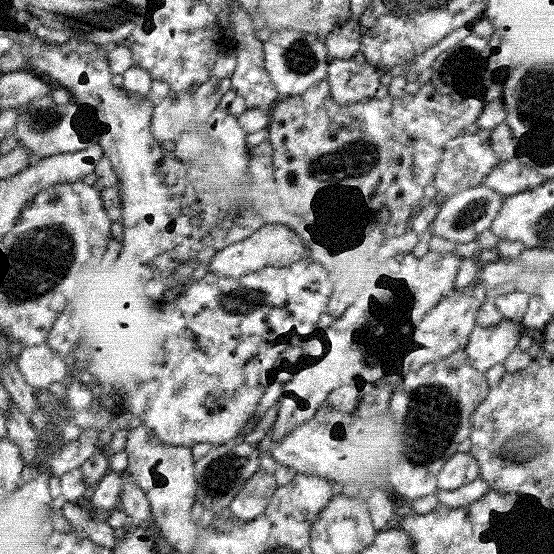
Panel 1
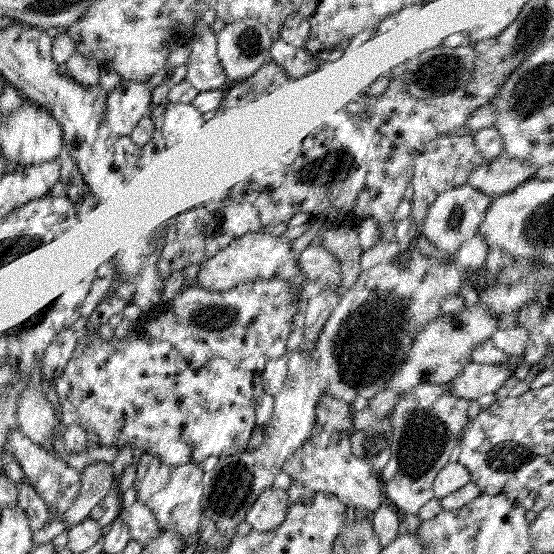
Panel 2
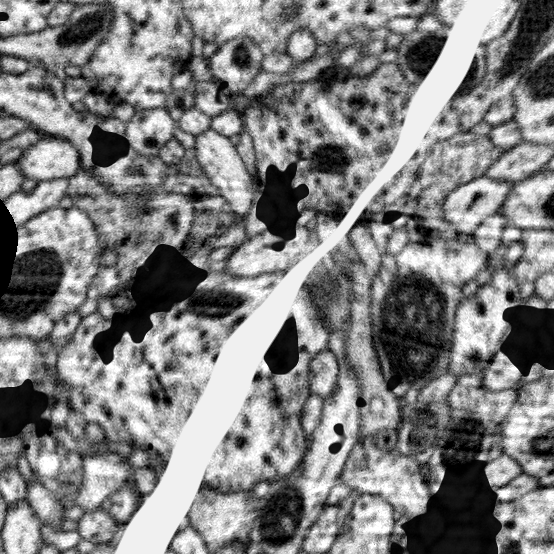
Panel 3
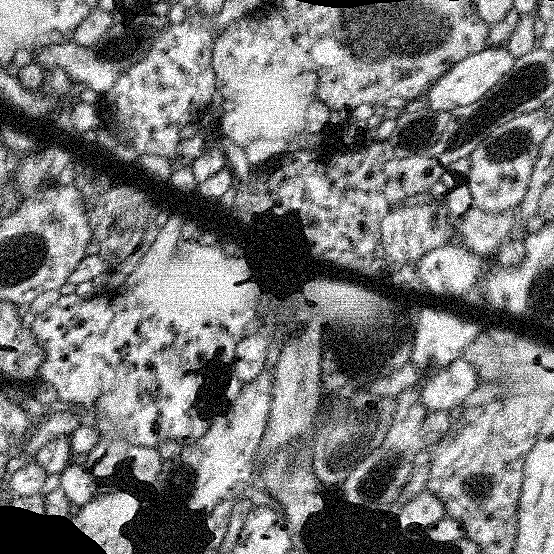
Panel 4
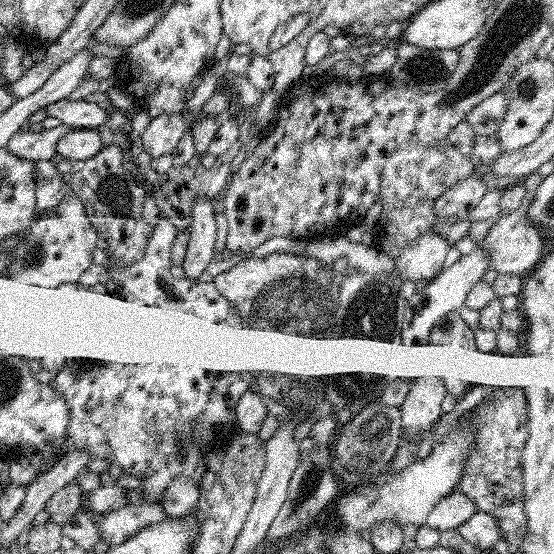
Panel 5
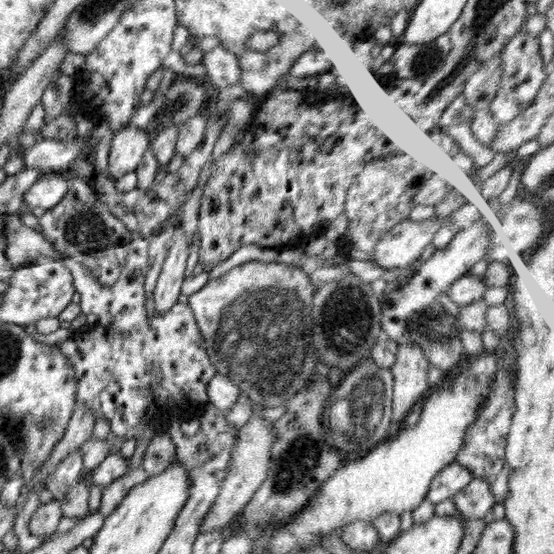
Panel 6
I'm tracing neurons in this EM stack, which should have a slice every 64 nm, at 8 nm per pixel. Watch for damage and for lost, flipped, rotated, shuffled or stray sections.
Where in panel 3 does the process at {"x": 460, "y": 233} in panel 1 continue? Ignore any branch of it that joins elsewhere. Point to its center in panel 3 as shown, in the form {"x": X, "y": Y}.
{"x": 483, "y": 196}

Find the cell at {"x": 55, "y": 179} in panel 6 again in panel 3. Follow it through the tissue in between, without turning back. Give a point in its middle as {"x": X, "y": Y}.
{"x": 52, "y": 159}

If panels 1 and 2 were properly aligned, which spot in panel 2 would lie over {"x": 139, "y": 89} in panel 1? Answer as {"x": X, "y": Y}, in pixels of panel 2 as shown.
{"x": 84, "y": 79}

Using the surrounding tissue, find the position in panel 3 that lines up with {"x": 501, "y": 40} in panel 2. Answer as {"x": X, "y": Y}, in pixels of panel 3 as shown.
{"x": 507, "y": 35}

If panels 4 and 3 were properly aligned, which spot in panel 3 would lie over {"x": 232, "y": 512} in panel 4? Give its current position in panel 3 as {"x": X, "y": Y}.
{"x": 337, "y": 517}

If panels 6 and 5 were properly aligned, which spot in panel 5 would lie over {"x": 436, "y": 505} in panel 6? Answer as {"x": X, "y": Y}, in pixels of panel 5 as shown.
{"x": 444, "y": 532}

